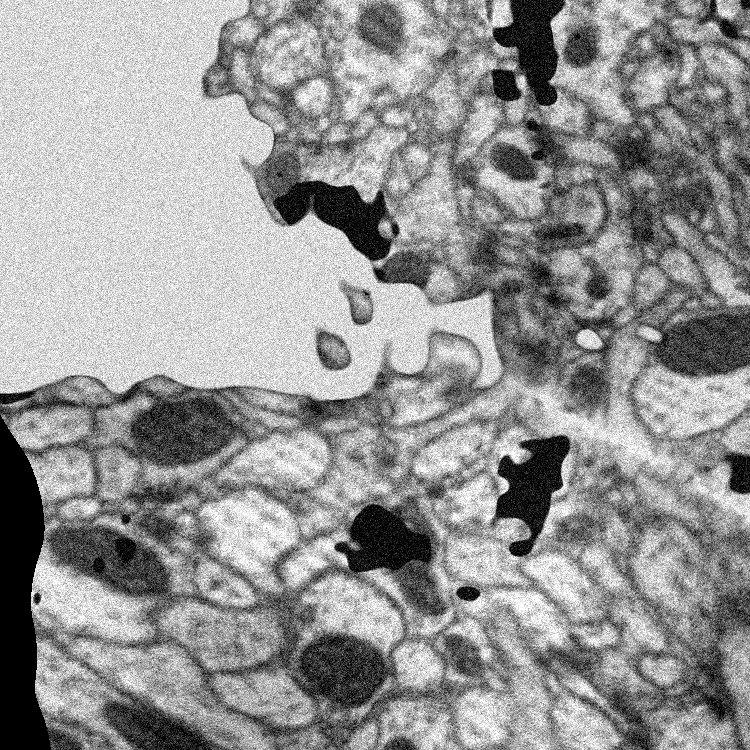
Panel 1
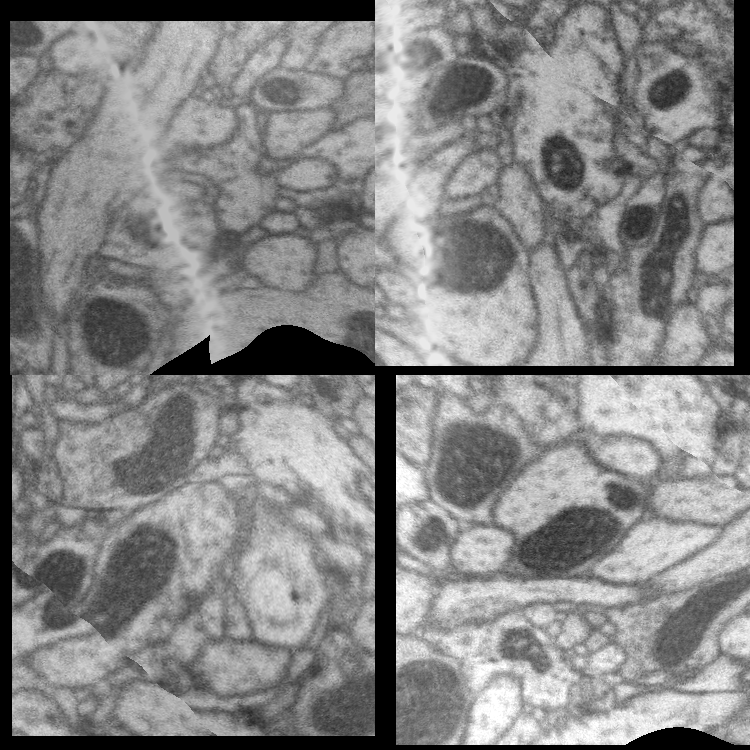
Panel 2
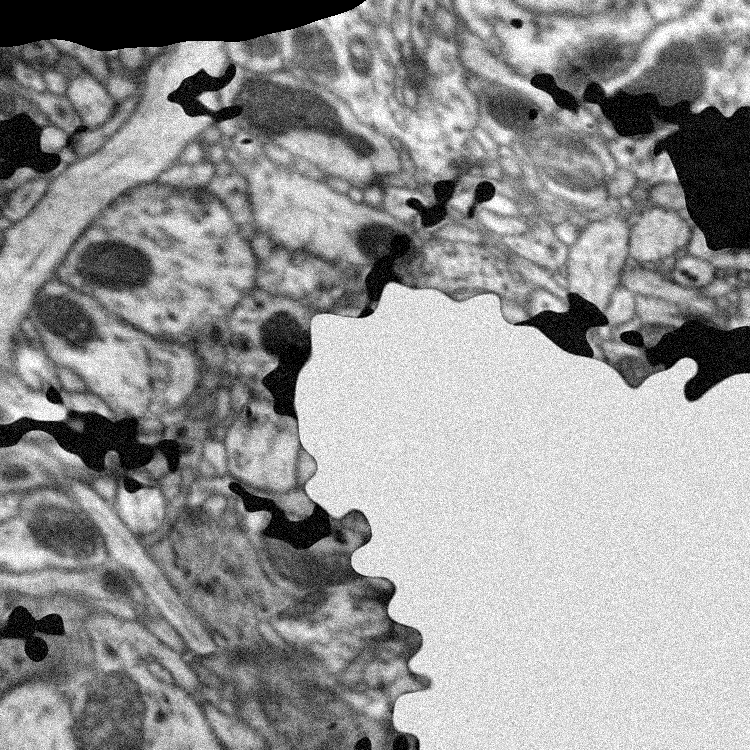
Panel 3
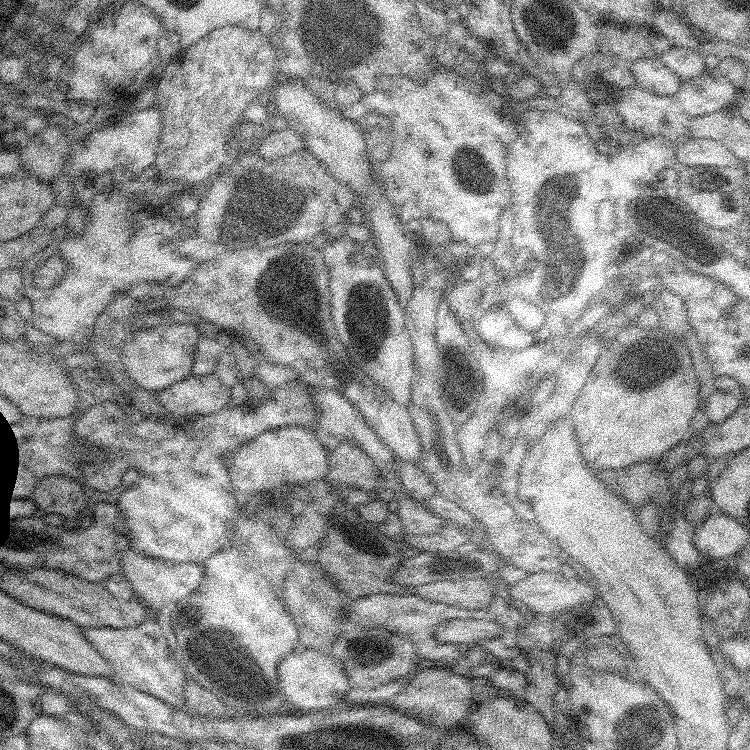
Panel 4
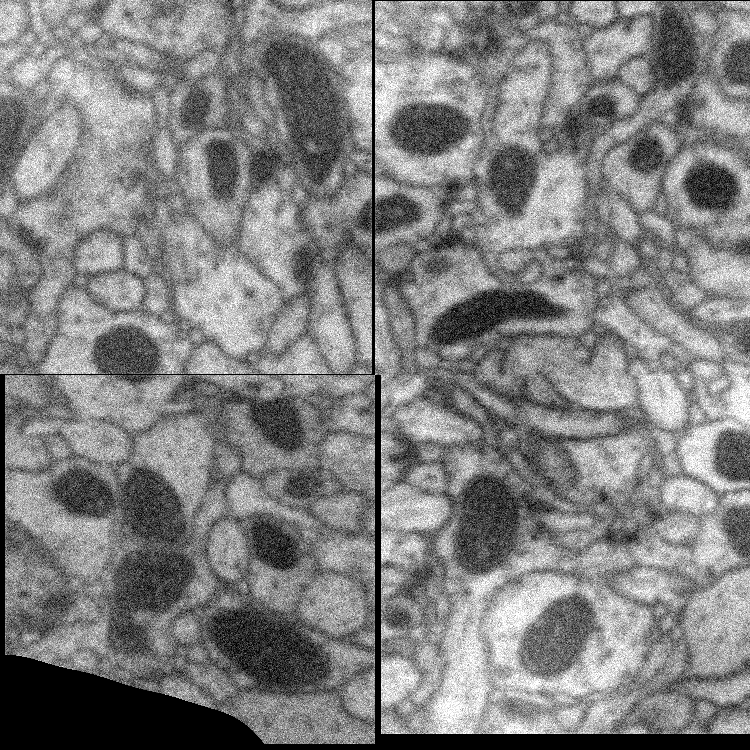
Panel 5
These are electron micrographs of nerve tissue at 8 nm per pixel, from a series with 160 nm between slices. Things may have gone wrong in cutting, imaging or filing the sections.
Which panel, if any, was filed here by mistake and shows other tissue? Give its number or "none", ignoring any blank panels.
3

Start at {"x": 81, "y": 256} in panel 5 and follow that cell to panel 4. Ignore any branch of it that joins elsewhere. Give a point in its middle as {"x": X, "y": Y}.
{"x": 158, "y": 357}

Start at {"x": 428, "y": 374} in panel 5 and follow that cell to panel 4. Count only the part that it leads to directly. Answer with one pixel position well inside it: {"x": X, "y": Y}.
{"x": 653, "y": 603}

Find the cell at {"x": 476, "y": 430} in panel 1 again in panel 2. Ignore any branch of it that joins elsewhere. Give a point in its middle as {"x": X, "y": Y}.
{"x": 27, "y": 713}

